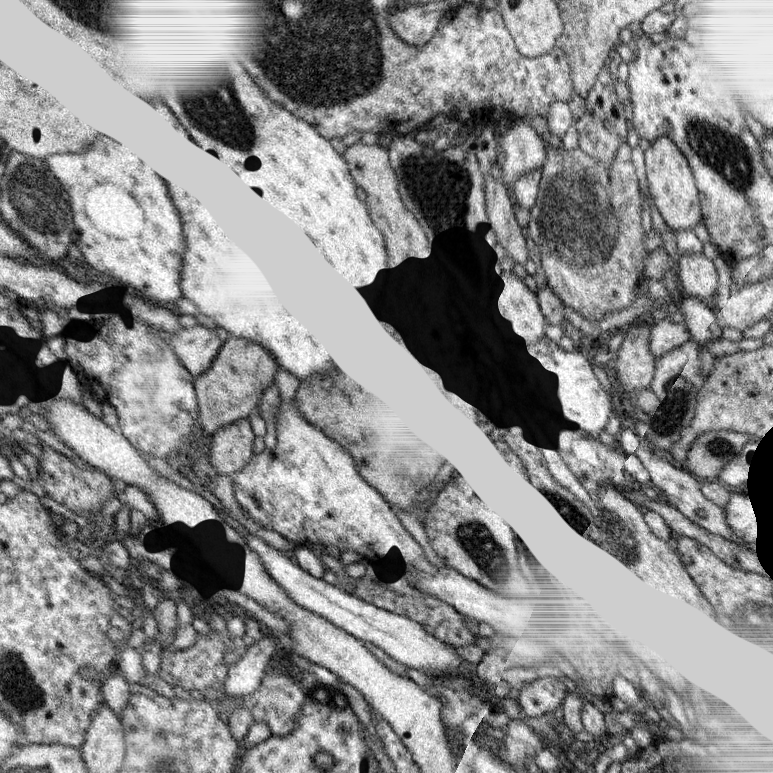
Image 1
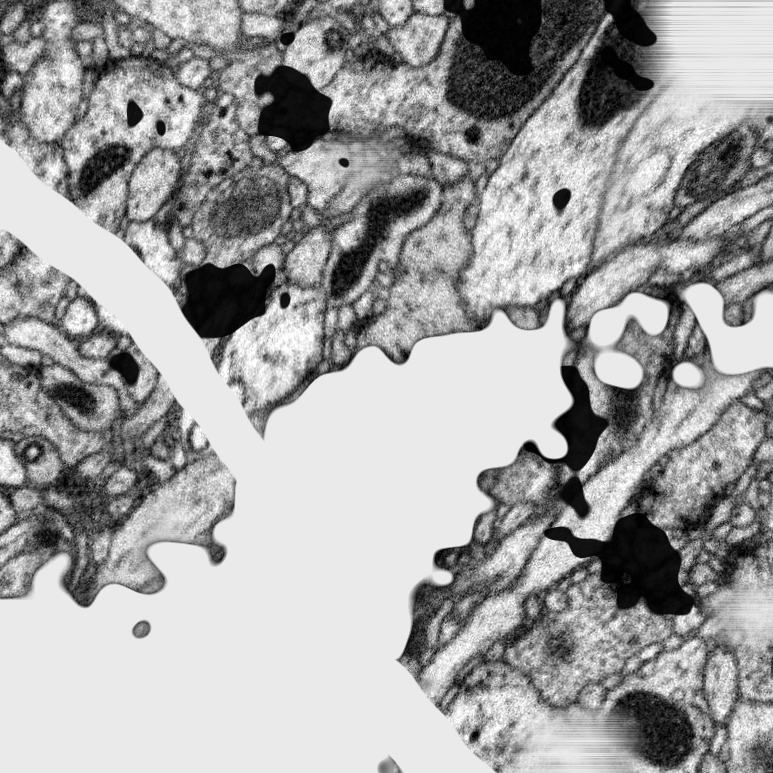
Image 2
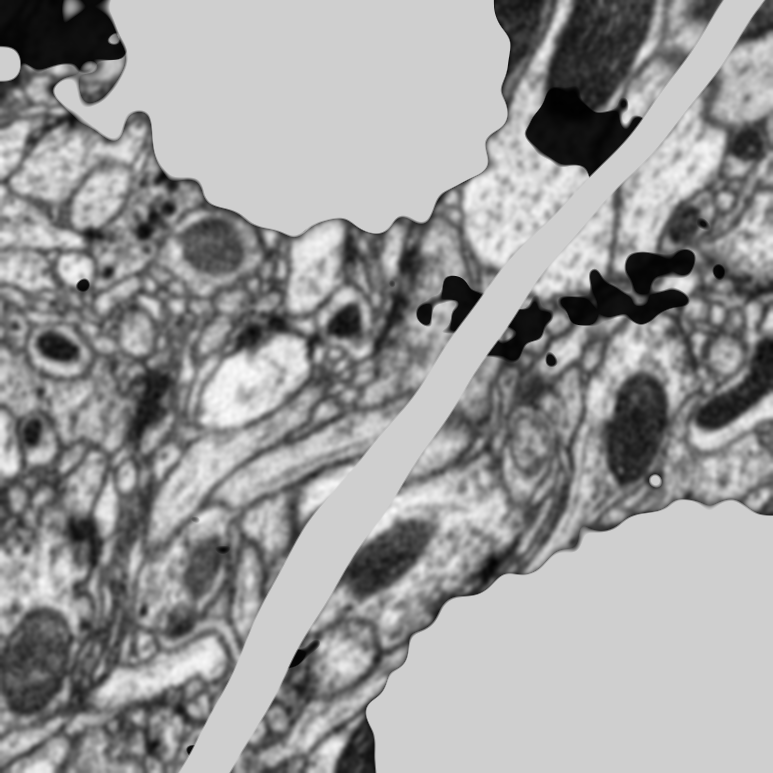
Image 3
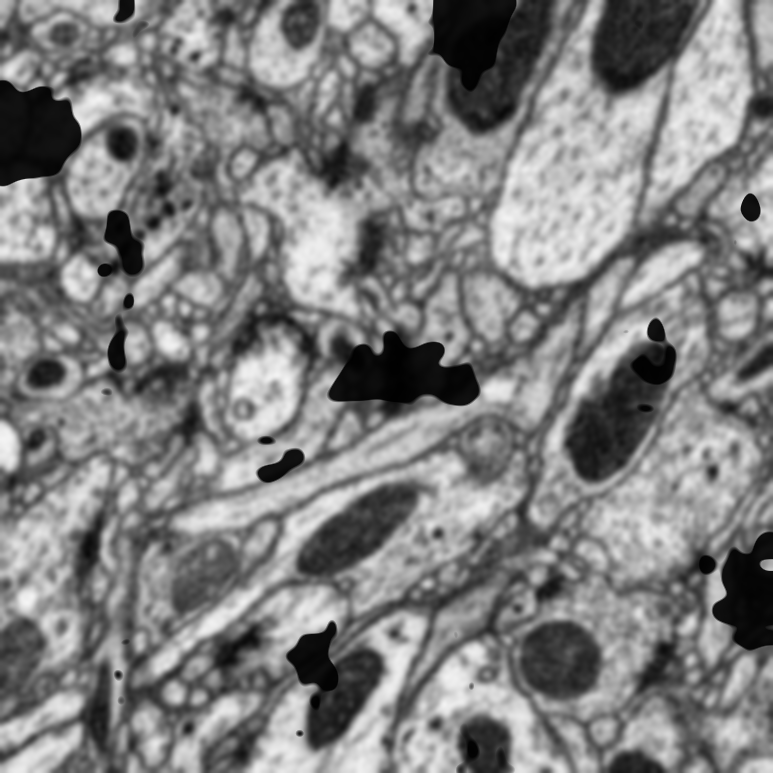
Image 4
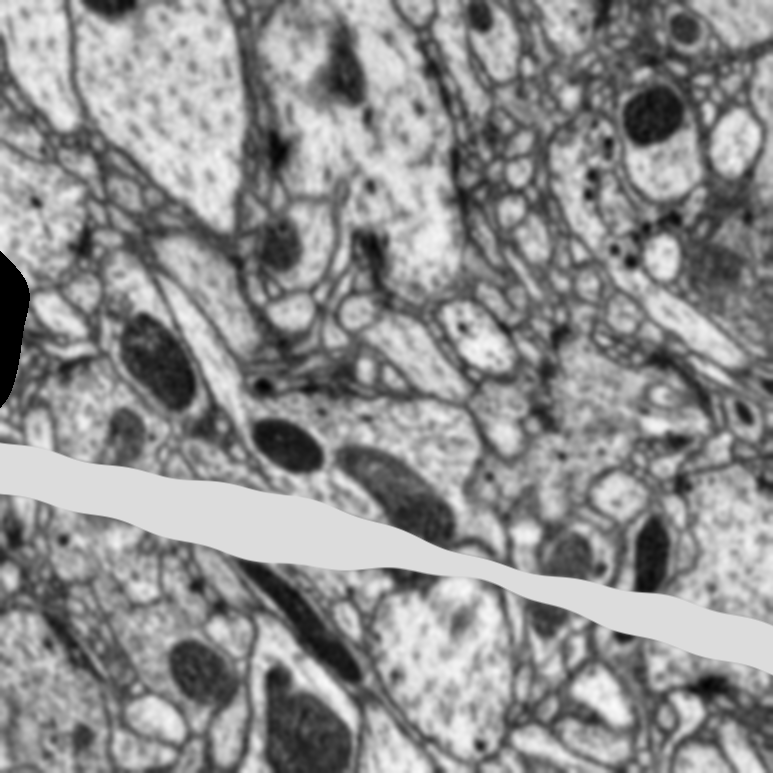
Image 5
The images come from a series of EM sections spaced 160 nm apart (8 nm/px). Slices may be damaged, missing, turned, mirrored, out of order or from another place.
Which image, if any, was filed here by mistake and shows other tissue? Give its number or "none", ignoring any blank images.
none

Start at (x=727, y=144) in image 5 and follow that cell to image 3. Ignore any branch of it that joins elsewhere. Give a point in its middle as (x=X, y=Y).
(x=2, y=151)

